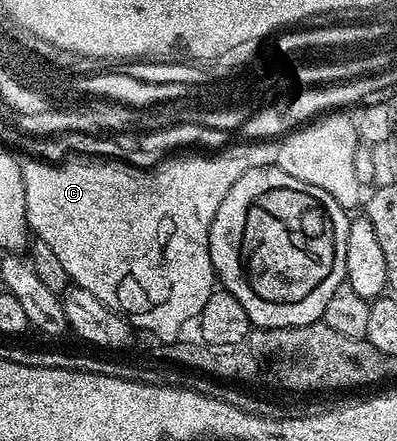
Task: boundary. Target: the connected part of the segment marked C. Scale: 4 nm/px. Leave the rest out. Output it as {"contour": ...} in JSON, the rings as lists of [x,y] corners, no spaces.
{"contour":[[[255,140],[250,144],[243,144],[247,146],[231,146],[228,150],[223,150],[220,154],[211,154],[208,158],[175,158],[179,156],[171,156],[166,160],[159,163],[158,166],[153,166],[150,168],[144,168],[142,166],[128,166],[126,162],[117,162],[114,160],[71,160],[66,164],[52,164],[50,162],[37,162],[34,160],[27,160],[22,163],[23,168],[23,179],[25,180],[25,208],[27,209],[27,224],[30,230],[30,233],[34,235],[36,239],[44,241],[46,244],[49,244],[49,247],[53,248],[54,254],[61,260],[62,267],[65,268],[65,272],[68,273],[70,281],[74,285],[85,288],[89,292],[93,292],[93,296],[97,296],[97,300],[101,300],[107,305],[111,310],[114,310],[116,314],[123,315],[128,322],[131,323],[132,327],[138,328],[139,326],[143,330],[148,330],[155,338],[160,338],[161,341],[165,342],[164,344],[171,344],[180,337],[179,334],[183,330],[183,325],[187,321],[198,319],[201,308],[205,308],[205,300],[209,300],[211,291],[216,289],[217,279],[215,276],[215,269],[211,263],[211,257],[209,256],[209,228],[213,224],[213,216],[217,216],[217,208],[221,208],[221,200],[225,200],[225,192],[229,192],[229,188],[233,188],[233,184],[237,184],[237,180],[241,180],[241,176],[249,168],[260,165],[261,160],[271,160],[274,159],[275,151],[277,149],[276,143],[271,140]]]}

